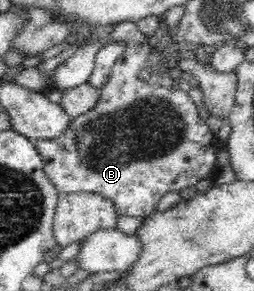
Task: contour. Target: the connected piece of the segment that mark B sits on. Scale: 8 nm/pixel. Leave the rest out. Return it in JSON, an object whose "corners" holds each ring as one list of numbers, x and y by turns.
{"corners":[[149,43,129,44,117,60,109,80,101,86,101,96,90,112,72,118,63,136,55,140,32,139,43,159,43,168,60,194,97,193,108,198,119,215,148,217,167,192,180,193,217,171,220,143,199,116,199,108,187,93,187,86,176,84,155,65]]}

